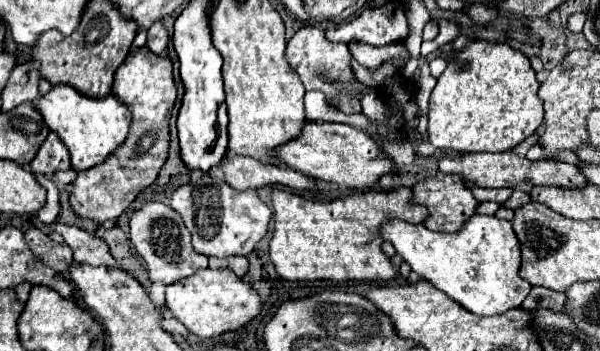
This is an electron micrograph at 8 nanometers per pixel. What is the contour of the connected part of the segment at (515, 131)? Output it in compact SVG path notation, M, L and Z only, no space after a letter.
M473 41L457 59L465 63L465 69L461 71L457 63L451 63L431 93L429 141L433 147L459 153L503 153L537 131L545 111L537 97L535 71L521 51L509 45Z

